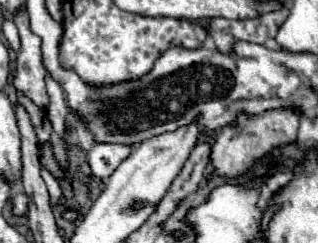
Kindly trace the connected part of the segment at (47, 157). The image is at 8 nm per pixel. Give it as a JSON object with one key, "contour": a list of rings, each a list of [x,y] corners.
{"contour":[[[46,142],[44,144],[44,148],[40,150],[42,152],[42,162],[46,164],[46,168],[56,176],[56,178],[60,178],[62,176],[62,170],[56,166],[56,162],[54,162],[54,154],[52,154],[52,146],[50,146],[50,142]]]}

